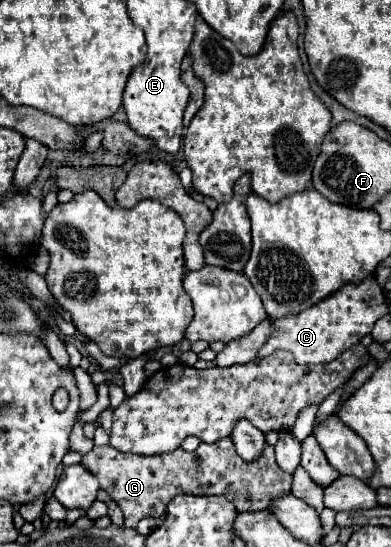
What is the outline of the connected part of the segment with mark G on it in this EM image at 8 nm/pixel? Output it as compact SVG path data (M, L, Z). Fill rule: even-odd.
M231 438L217 440L213 444L201 442L195 452L185 452L183 448L177 448L175 452L161 454L161 456L123 454L107 444L107 446L95 446L89 454L83 456L81 462L99 478L101 488L111 496L111 500L115 500L119 504L119 508L123 510L127 528L137 528L139 520L147 518L147 516L161 518L165 514L165 508L169 506L169 500L173 500L173 496L179 496L179 494L193 494L193 496L215 494L215 496L227 498L231 504L237 506L237 510L265 510L273 504L273 500L289 494L291 484L293 484L293 476L277 466L271 444L265 444L265 448L263 448L261 456L257 456L257 460L245 462L245 460L241 460L241 456L237 456Z

